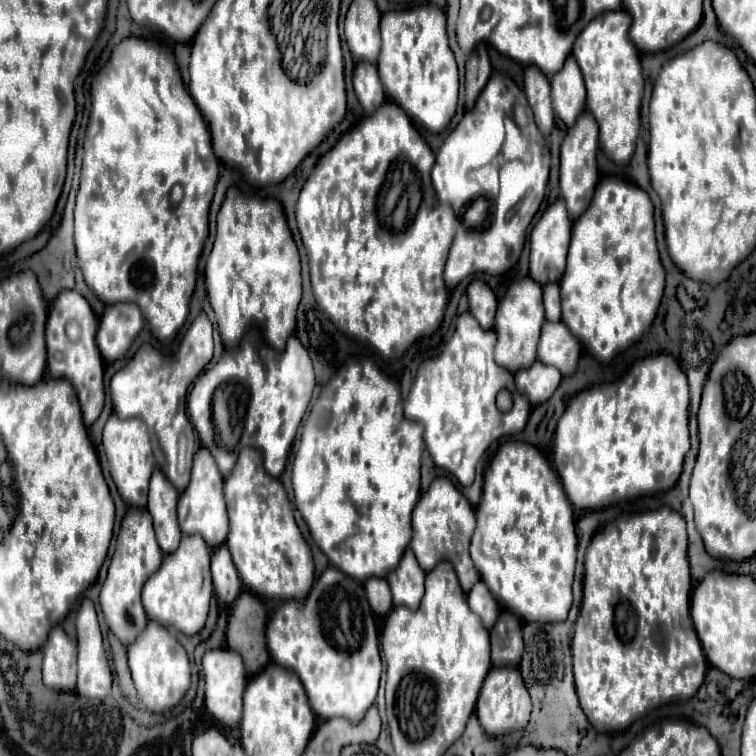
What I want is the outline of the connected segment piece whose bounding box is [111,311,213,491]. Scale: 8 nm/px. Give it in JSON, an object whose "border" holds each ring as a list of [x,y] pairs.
{"border":[[[201,311],[187,329],[175,355],[165,357],[153,345],[141,345],[139,351],[133,355],[133,359],[123,369],[119,369],[111,379],[111,399],[115,413],[121,419],[141,417],[147,423],[157,465],[163,469],[167,479],[179,491],[183,491],[189,483],[189,469],[195,453],[193,449],[195,431],[185,411],[187,389],[193,383],[193,379],[203,371],[203,367],[211,361],[211,357],[213,357],[213,325],[205,315],[205,311]]]}

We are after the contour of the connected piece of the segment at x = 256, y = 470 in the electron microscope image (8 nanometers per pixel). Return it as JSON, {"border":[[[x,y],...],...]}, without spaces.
{"border":[[[255,447],[241,451],[237,467],[227,475],[225,503],[231,525],[227,547],[243,585],[259,597],[305,599],[315,579],[311,549],[297,529],[293,509],[281,481],[265,471],[263,455]]]}

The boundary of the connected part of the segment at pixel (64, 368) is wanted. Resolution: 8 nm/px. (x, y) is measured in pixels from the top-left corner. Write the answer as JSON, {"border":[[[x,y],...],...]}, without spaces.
{"border":[[[61,291],[51,305],[47,319],[47,369],[51,377],[65,377],[73,383],[79,395],[83,421],[93,425],[103,411],[105,403],[105,385],[103,385],[103,359],[95,343],[97,335],[97,317],[91,311],[91,305],[77,291]]]}

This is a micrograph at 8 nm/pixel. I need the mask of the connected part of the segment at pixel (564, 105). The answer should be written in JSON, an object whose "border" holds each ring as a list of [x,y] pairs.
{"border":[[[573,55],[565,59],[563,69],[551,79],[551,97],[557,115],[571,127],[577,115],[585,109],[585,83]]]}

